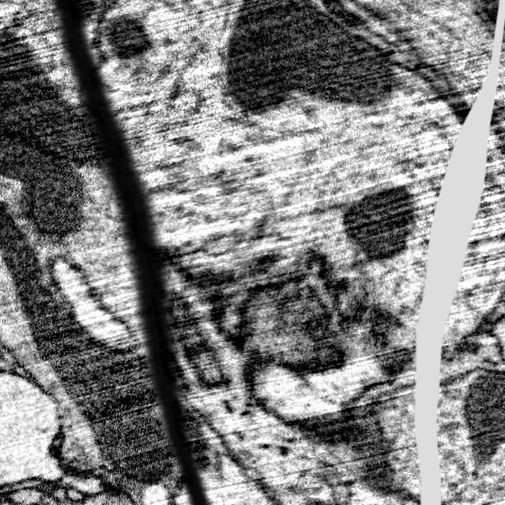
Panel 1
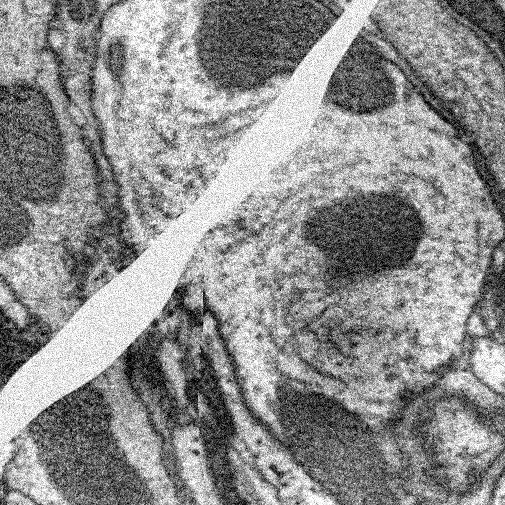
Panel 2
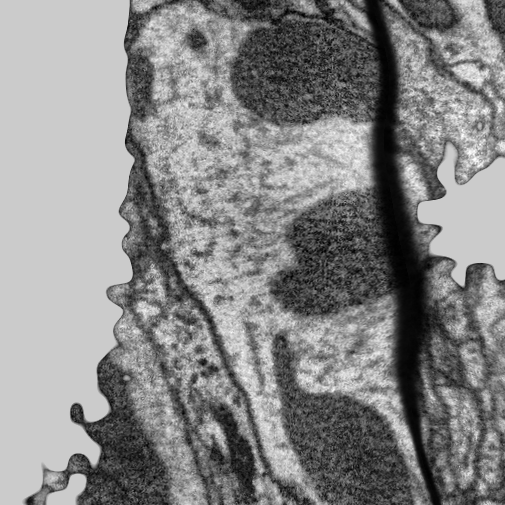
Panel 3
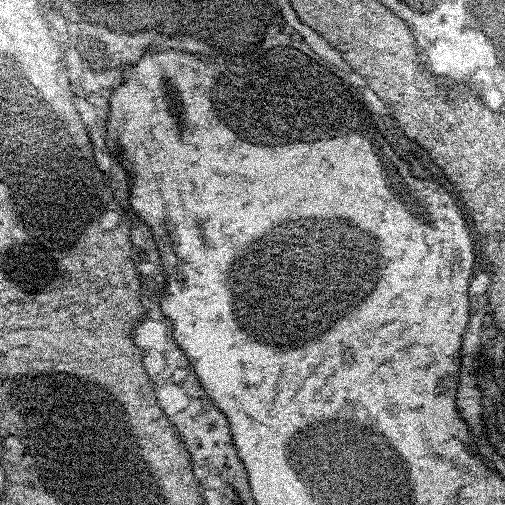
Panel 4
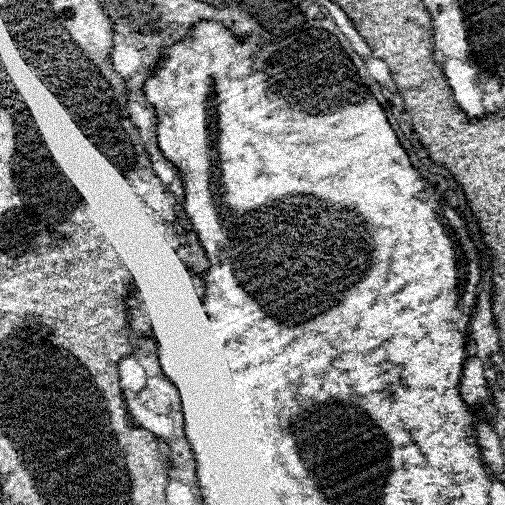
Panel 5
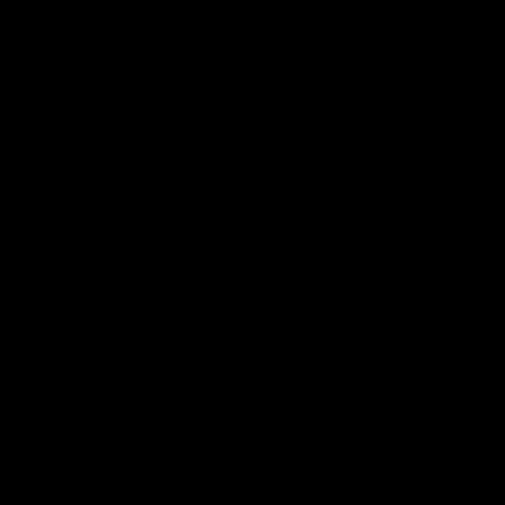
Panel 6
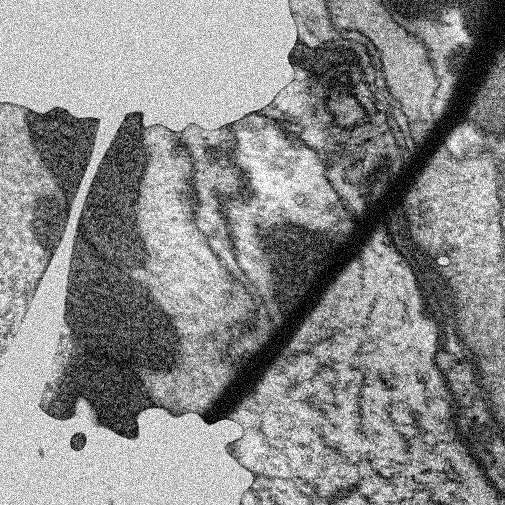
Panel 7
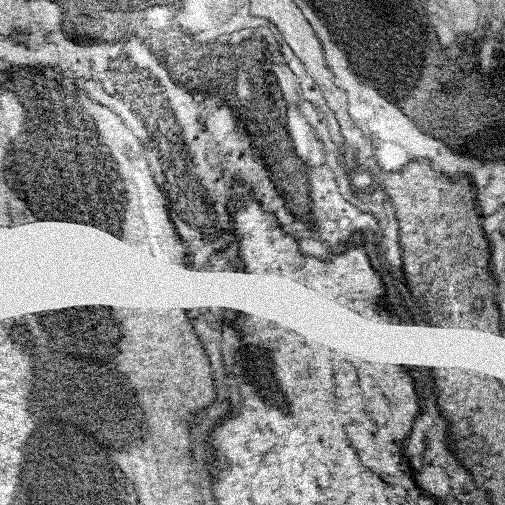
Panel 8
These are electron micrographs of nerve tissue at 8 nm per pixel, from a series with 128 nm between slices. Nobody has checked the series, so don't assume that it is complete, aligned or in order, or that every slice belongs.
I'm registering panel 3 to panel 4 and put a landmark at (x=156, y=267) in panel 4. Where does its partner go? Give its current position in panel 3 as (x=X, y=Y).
(x=177, y=240)

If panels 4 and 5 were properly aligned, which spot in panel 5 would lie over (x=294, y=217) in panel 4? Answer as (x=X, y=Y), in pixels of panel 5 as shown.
(x=307, y=186)

